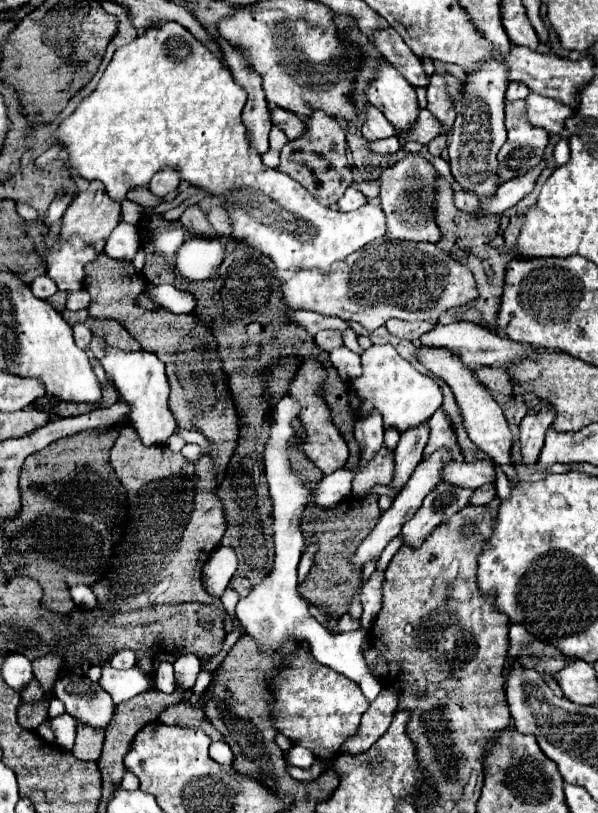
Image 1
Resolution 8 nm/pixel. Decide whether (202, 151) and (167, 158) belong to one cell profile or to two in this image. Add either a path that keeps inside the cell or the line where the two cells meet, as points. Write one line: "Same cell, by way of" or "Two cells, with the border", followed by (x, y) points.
Same cell, by way of (180, 151)

